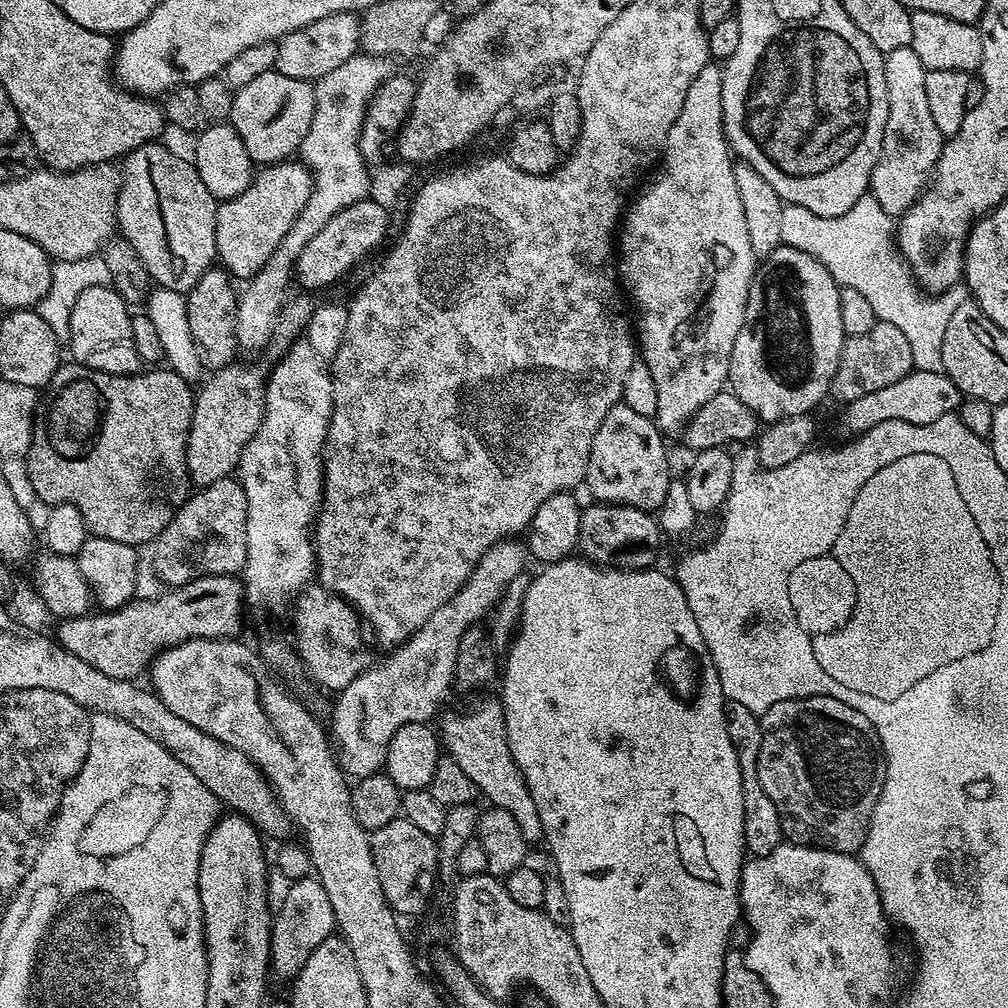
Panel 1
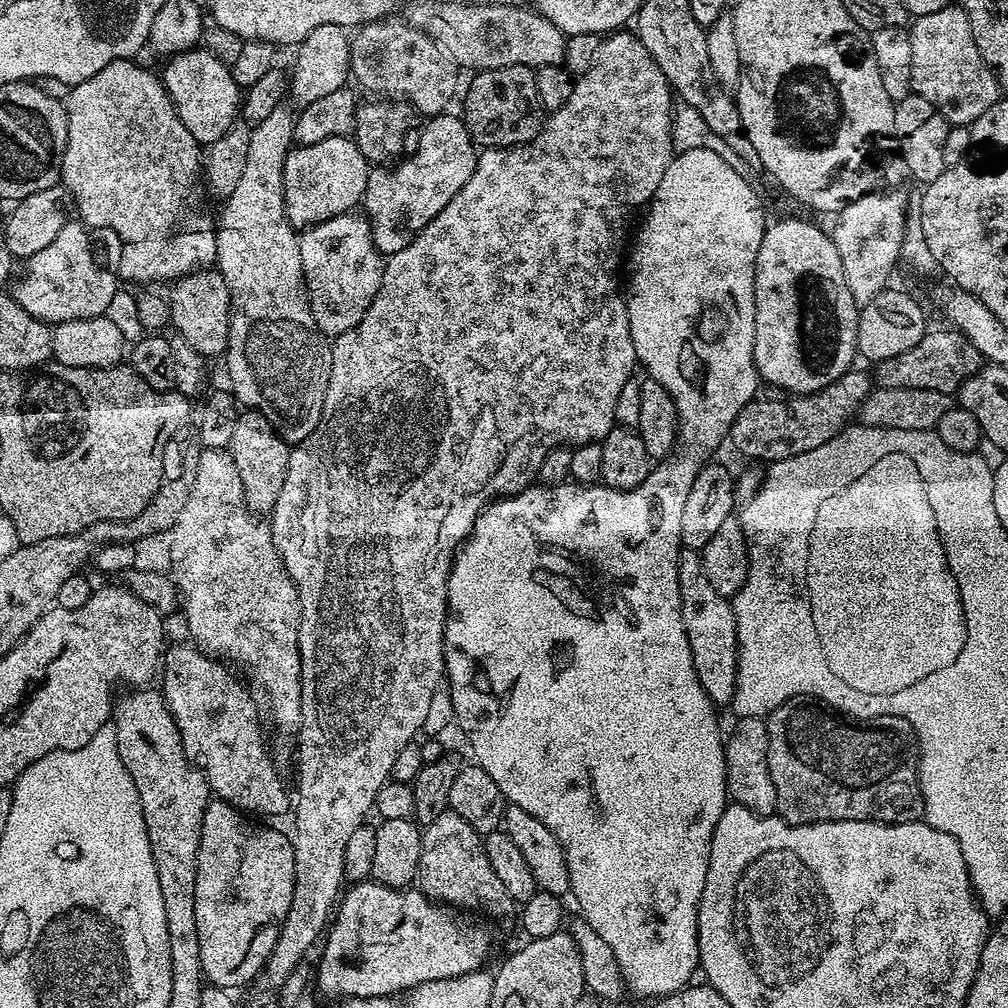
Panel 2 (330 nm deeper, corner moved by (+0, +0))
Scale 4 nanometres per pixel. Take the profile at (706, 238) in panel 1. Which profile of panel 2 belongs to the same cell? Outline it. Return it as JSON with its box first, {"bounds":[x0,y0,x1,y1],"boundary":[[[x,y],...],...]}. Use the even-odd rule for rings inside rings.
{"bounds":[444,150,766,998],"boundary":[[[713,150],[677,151],[670,166],[666,166],[666,174],[662,174],[662,182],[658,182],[658,190],[654,190],[652,199],[646,205],[644,221],[636,232],[636,245],[633,248],[631,245],[632,285],[626,288],[630,334],[637,361],[648,371],[645,373],[651,379],[658,381],[668,391],[676,407],[674,451],[663,457],[637,488],[625,492],[610,487],[563,482],[555,486],[529,486],[515,496],[493,500],[476,519],[472,533],[452,561],[452,573],[448,576],[444,670],[454,702],[455,723],[458,728],[460,724],[464,731],[476,755],[473,756],[475,763],[484,768],[486,774],[494,778],[494,782],[498,782],[505,801],[522,806],[522,810],[534,814],[546,826],[550,826],[566,854],[572,883],[570,892],[573,897],[576,895],[584,911],[581,912],[583,919],[594,926],[602,942],[614,950],[614,958],[620,973],[624,975],[627,991],[651,998],[677,992],[693,979],[691,976],[700,968],[698,910],[708,873],[712,835],[730,800],[724,761],[726,740],[723,735],[720,737],[720,724],[716,721],[718,708],[706,694],[702,682],[698,682],[690,642],[680,613],[678,558],[682,547],[682,509],[686,507],[690,486],[694,486],[694,478],[700,469],[709,463],[711,456],[708,455],[723,440],[725,443],[736,415],[751,400],[757,399],[756,387],[762,384],[754,362],[754,270],[758,246],[762,246],[766,227],[760,195],[757,189],[750,186],[748,176],[736,164],[724,162]]]}

